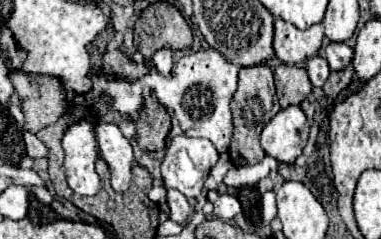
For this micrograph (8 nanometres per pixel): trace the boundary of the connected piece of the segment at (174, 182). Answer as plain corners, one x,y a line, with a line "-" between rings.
187,135
175,137
161,165
165,187
175,187
187,199
197,197
217,157
219,153
209,139
193,139

